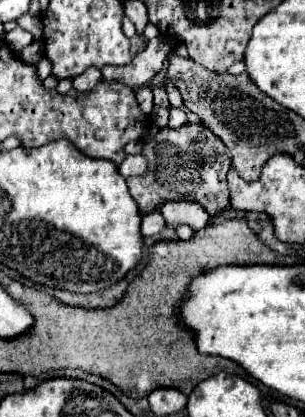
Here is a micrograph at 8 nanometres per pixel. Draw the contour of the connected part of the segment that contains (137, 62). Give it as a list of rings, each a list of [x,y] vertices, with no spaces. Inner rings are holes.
[[[160,35],[158,39],[148,41],[148,45],[138,55],[134,55],[132,61],[126,63],[124,67],[102,67],[102,77],[118,79],[134,89],[150,85],[152,77],[162,69],[162,63],[170,51],[172,51],[170,39],[166,35]]]

